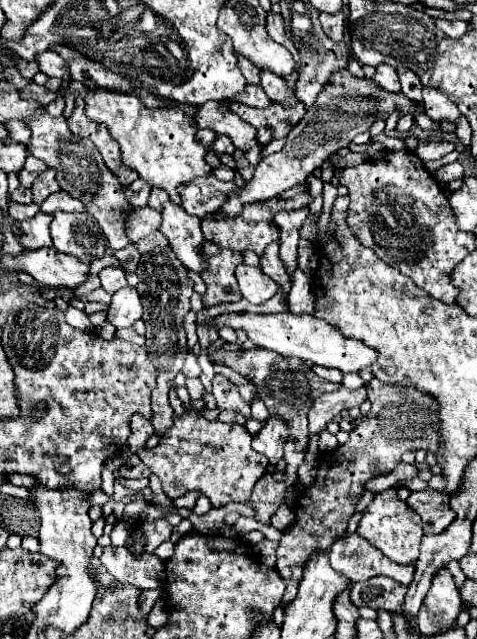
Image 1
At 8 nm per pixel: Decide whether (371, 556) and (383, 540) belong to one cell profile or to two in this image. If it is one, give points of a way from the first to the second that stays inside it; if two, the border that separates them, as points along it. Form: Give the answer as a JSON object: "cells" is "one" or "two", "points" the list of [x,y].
{"cells":"two","points":[[356,532],[358,536],[363,537],[363,539],[377,547],[391,561],[396,561],[401,565],[414,563]]}

